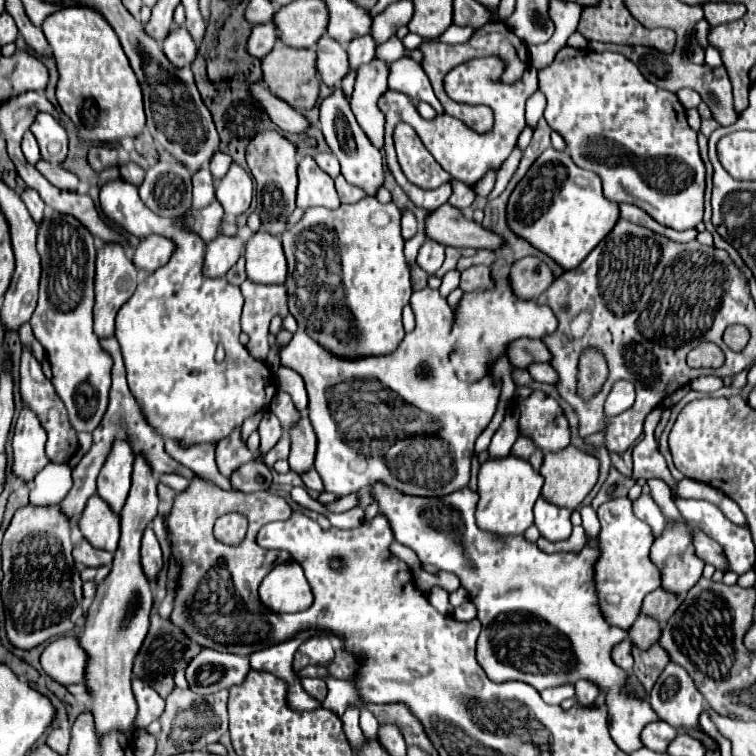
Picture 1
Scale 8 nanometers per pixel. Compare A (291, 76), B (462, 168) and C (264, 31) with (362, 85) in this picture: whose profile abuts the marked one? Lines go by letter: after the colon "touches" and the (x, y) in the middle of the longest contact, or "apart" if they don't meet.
A: apart
B: touches (384, 118)
C: apart

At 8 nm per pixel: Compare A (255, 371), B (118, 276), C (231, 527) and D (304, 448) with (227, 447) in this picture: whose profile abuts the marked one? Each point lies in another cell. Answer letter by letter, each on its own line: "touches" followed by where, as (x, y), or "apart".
A: touches (228, 436)
B: apart
C: apart
D: apart

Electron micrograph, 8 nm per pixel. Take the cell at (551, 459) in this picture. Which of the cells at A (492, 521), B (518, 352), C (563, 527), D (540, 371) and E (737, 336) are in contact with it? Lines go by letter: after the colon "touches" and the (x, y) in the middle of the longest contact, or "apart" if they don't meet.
A: touches (543, 481)
B: apart
C: touches (555, 504)
D: apart
E: apart

